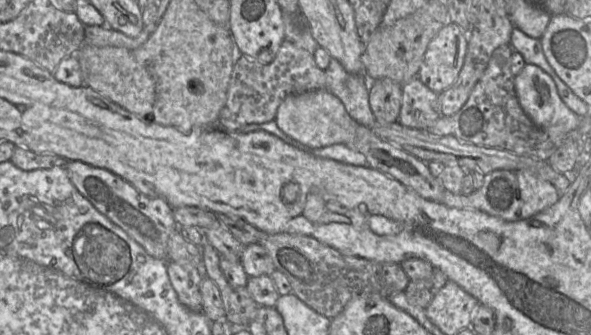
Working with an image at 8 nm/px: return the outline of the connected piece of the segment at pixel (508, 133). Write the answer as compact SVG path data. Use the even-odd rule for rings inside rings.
M511 44L497 48L482 77L463 107L452 116L442 116L428 130L436 136L453 136L461 142L496 148L535 160L547 161L568 137L560 128L536 126L522 110L511 73Z

